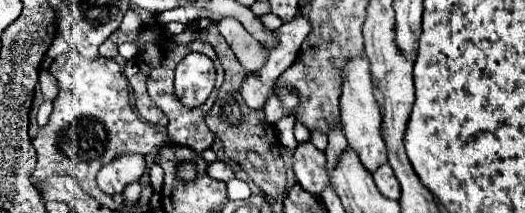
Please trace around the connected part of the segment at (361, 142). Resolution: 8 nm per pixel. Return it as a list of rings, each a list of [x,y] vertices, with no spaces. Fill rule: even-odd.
[[[365,56],[349,58],[343,72],[341,72],[341,122],[343,122],[343,134],[347,138],[349,148],[353,148],[363,166],[369,172],[375,172],[381,164],[387,162],[387,148],[381,136],[381,112],[377,106],[377,100],[373,96],[373,82],[371,82],[371,68],[369,60]]]

